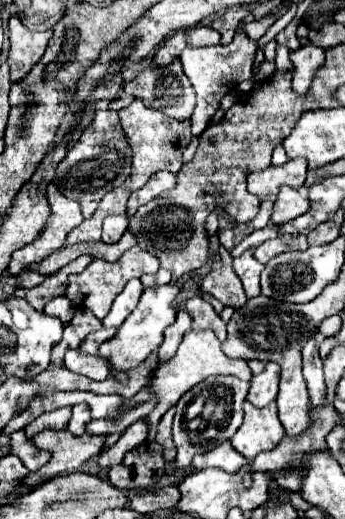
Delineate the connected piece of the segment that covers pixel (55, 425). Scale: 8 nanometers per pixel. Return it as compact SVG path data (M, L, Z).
M62 407L62 409L56 409L56 411L44 413L44 415L40 415L32 425L28 425L24 431L26 431L28 439L32 439L36 433L40 433L40 431L44 431L44 429L62 431L62 429L66 429L70 415L72 415L72 407Z

